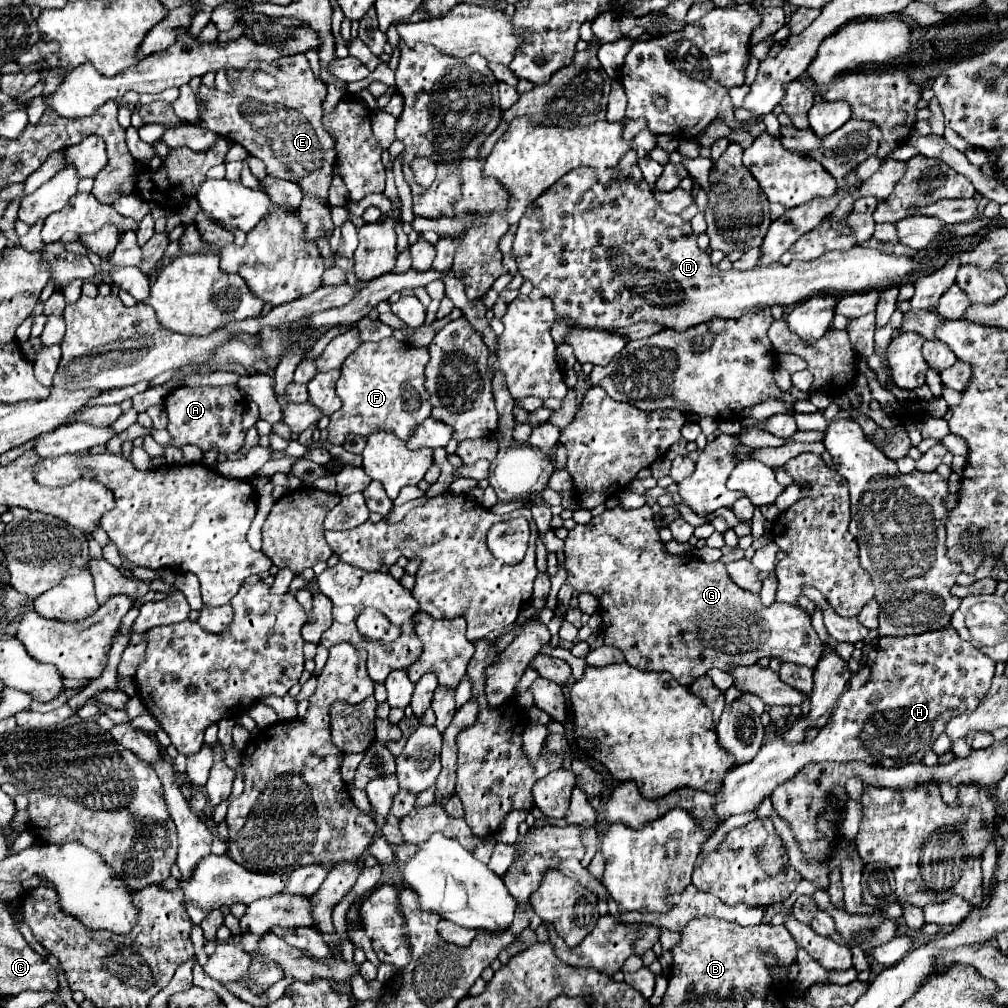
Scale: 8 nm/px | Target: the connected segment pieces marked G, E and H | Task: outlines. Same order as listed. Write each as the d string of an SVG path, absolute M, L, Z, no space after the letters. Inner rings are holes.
M618 505L592 517L584 525L576 525L564 539L564 555L568 583L576 593L592 593L600 603L600 633L604 645L618 647L624 653L626 663L636 669L658 673L668 671L676 681L688 687L712 667L728 671L732 667L752 665L762 657L776 657L780 661L816 669L822 657L824 643L814 631L810 615L800 605L776 601L766 607L758 595L740 589L730 579L722 561L704 563L696 559L696 555L670 555L658 535L650 505L640 509L624 509Z
M294 55L294 57L284 57L282 61L274 61L270 65L265 62L250 63L244 69L244 73L226 73L228 79L236 79L232 83L234 95L220 93L218 89L208 89L200 87L198 97L204 99L204 107L200 107L200 119L202 127L214 131L220 137L228 137L234 143L244 145L244 149L262 159L266 165L266 173L270 177L278 179L288 179L292 183L298 183L302 187L304 195L314 195L318 197L324 205L328 205L328 189L332 185L332 169L336 163L336 153L334 153L334 139L322 129L322 101L326 97L326 85L318 79L314 79L314 73L310 69L310 63L304 55ZM253 71L266 71L274 77L278 77L278 85L272 91L260 89L252 85Z
M952 627L928 631L922 635L910 635L910 637L884 637L880 639L876 653L878 655L872 667L872 679L864 687L856 691L846 689L840 695L838 707L834 709L830 721L820 729L814 741L786 743L782 739L772 739L770 743L762 745L762 749L752 761L728 771L724 779L724 787L714 795L718 799L714 813L718 815L720 821L730 815L758 811L762 801L770 797L778 785L786 783L798 771L802 771L802 767L812 765L812 763L866 761L868 765L898 767L898 765L922 761L924 753L932 749L938 735L944 733L950 717L960 715L962 711L968 711L968 709L974 709L978 701L982 701L982 697L986 695L986 689L990 689L990 683L994 677L994 661L986 653L976 649L972 643L960 639L956 629Z

